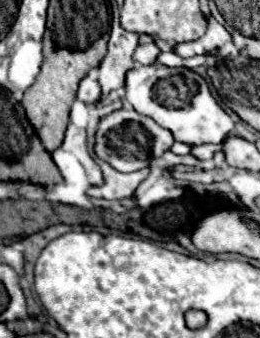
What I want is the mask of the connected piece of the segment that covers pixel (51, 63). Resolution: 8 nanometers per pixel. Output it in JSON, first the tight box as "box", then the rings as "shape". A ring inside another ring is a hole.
{"box":[22,26,108,150],"shape":[[[48,26],[48,32],[44,36],[44,64],[42,70],[36,78],[36,82],[26,90],[22,104],[26,108],[26,116],[30,118],[32,126],[38,130],[38,136],[42,138],[42,144],[46,146],[46,150],[54,150],[62,144],[64,140],[64,132],[68,126],[68,112],[72,102],[76,100],[76,90],[78,90],[78,82],[92,70],[98,68],[98,64],[102,62],[104,54],[108,48],[108,36],[98,38],[96,42],[92,42],[86,50],[70,50],[70,48],[58,48],[52,40],[52,26]]]}

